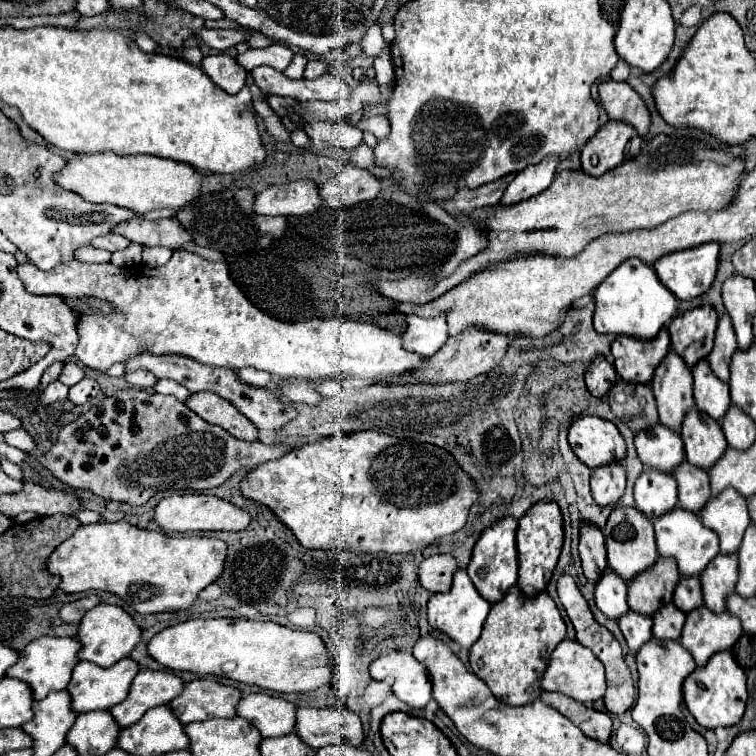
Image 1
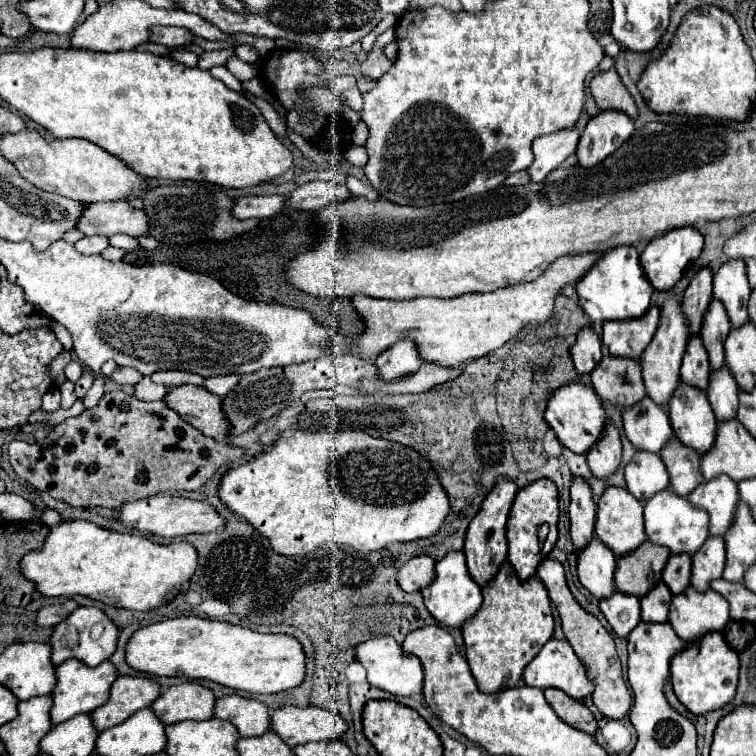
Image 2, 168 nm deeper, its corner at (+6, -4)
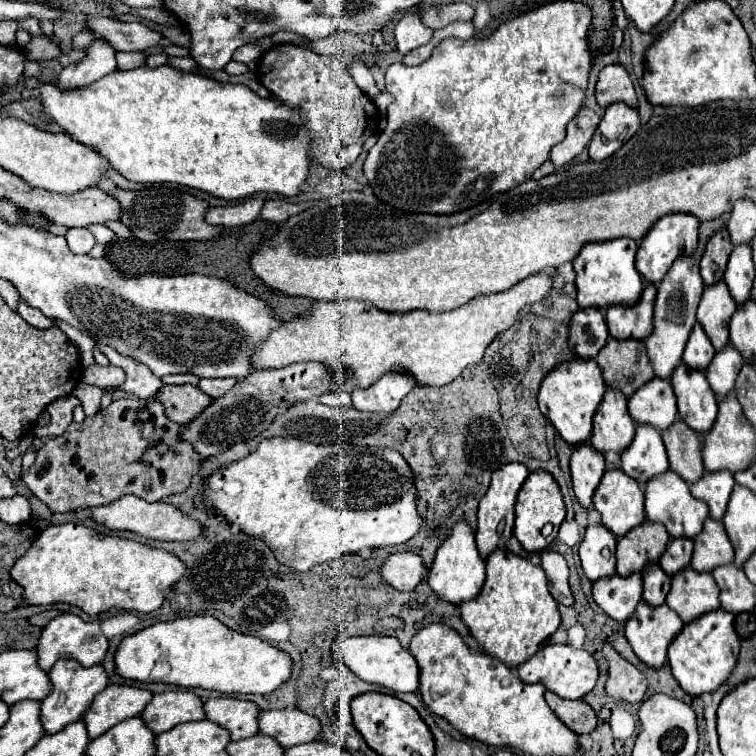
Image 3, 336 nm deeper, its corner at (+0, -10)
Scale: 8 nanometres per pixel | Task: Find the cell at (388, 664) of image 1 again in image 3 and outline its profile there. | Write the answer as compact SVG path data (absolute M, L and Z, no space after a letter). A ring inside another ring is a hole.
M339 635L335 637L333 645L333 659L343 663L349 671L353 671L359 679L377 683L383 687L389 687L393 691L417 691L419 687L419 669L413 655L409 655L407 649L401 647L401 643L395 637L387 635Z

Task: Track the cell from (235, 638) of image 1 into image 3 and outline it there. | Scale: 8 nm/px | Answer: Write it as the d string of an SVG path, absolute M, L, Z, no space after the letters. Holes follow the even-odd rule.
M193 615L181 617L175 621L159 621L151 627L145 627L133 635L123 637L115 651L115 673L121 679L143 681L143 683L171 683L179 687L201 687L201 689L215 689L221 693L237 695L237 693L271 693L281 687L283 681L291 675L291 659L281 649L261 641L259 637L243 635L227 625L223 625L213 615Z

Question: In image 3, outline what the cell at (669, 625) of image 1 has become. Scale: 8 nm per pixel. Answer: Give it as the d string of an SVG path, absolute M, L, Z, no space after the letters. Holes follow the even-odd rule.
M649 563L643 569L643 599L647 599L647 603L665 603L669 587L671 577L659 567L659 563Z

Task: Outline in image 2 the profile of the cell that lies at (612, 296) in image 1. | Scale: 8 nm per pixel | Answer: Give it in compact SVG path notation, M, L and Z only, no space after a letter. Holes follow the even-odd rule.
M631 245L605 251L603 261L597 261L597 265L593 265L593 269L577 283L575 289L581 299L583 311L593 323L639 319L649 311L653 295L653 287L649 285L649 279L641 269L639 253Z

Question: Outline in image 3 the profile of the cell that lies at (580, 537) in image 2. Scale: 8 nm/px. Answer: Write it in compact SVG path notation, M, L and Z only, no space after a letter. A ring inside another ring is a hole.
M579 443L573 447L571 477L575 495L583 507L591 505L591 495L595 491L595 485L599 485L603 471L605 459L601 451L597 451L591 443Z

